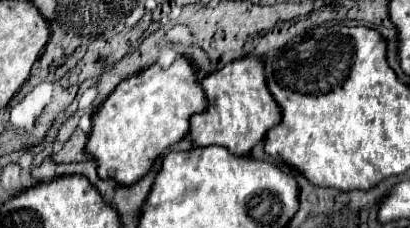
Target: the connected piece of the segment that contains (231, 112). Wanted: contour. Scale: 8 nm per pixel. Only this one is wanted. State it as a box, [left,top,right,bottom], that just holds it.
[191,57,281,155]

